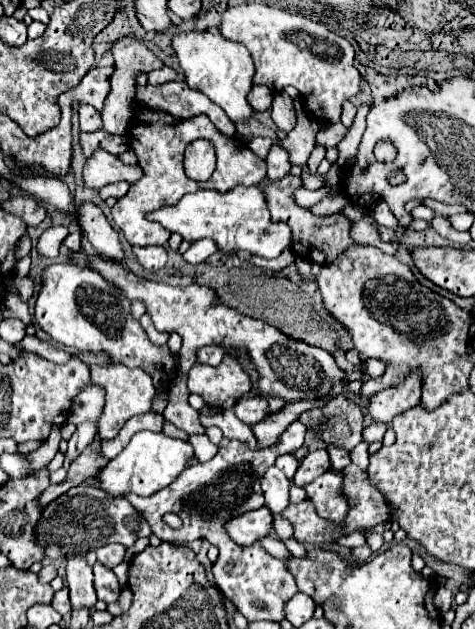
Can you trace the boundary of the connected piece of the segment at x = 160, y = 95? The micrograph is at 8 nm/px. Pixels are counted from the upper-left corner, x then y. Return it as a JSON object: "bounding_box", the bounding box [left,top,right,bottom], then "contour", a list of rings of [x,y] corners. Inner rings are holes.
{"bounding_box":[136,81,236,137],"contour":[[[170,81],[158,87],[152,85],[138,87],[136,99],[146,107],[168,111],[170,115],[180,119],[188,119],[194,115],[208,115],[220,133],[228,137],[236,135],[236,127],[230,125],[222,109],[218,109],[218,105],[214,105],[204,93],[190,89],[184,81]]]}

